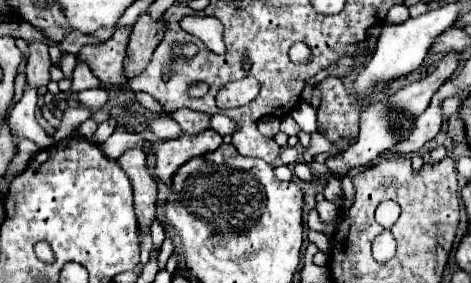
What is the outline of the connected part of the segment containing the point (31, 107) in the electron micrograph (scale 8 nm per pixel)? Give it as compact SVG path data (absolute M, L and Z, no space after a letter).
M25 86L23 98L13 106L9 114L9 128L13 134L15 146L19 144L19 140L24 138L43 144L43 146L52 144L52 139L35 120L35 110L37 110L37 90Z

